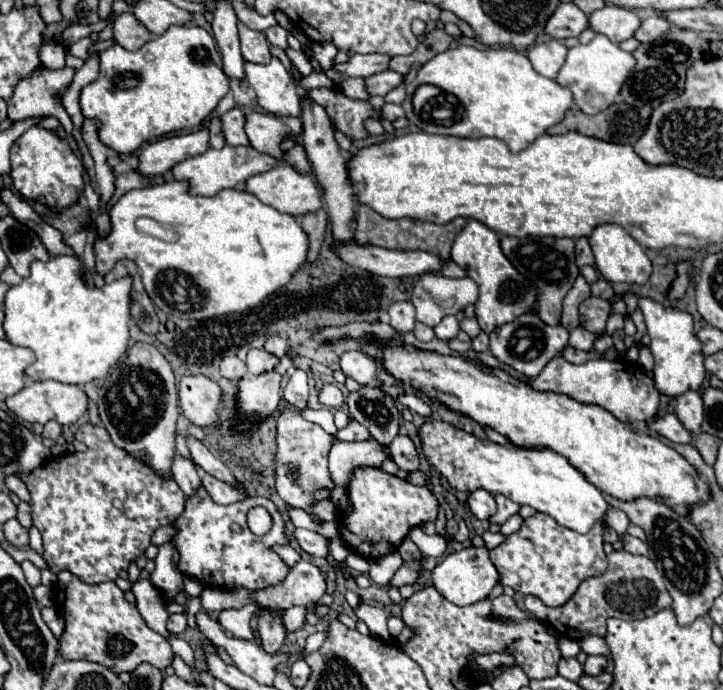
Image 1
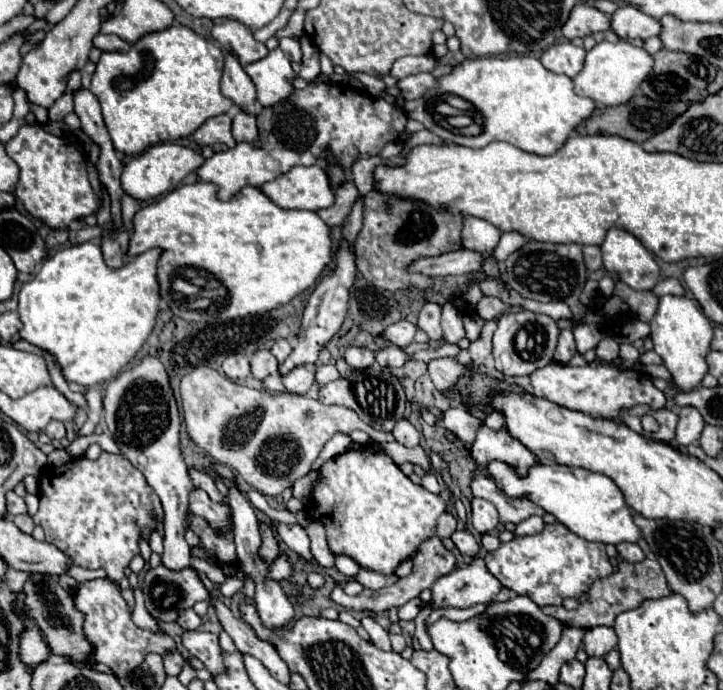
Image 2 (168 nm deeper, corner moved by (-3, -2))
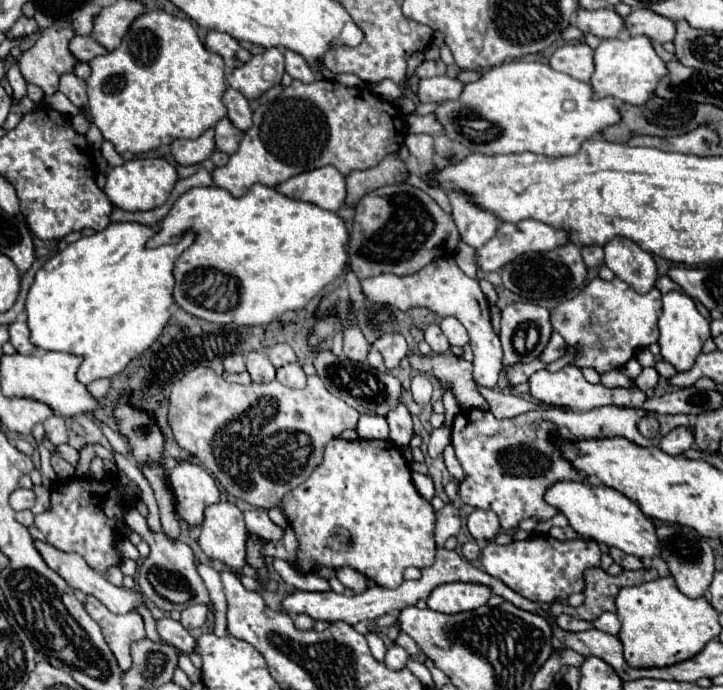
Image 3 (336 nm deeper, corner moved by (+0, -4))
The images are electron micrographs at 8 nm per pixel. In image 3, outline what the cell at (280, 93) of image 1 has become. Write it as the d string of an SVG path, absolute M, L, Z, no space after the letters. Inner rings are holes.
M269 48L253 56L247 64L235 68L225 78L229 86L241 92L247 100L255 100L271 86L275 86L283 74L285 74L283 52L279 48Z

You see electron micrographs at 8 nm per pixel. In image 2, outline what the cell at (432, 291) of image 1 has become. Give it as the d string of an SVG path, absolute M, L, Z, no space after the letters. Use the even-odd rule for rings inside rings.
M426 302L418 316L418 328L422 328L430 340L442 340L442 328L440 328L440 312L442 306L436 302Z

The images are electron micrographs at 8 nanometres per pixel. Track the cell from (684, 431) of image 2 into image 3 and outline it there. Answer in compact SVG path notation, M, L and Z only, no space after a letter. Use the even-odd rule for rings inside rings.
M675 428L675 430L671 430L667 436L661 438L659 448L661 448L665 454L679 456L679 454L683 454L685 450L689 450L691 444L693 444L693 432L689 432L687 428Z

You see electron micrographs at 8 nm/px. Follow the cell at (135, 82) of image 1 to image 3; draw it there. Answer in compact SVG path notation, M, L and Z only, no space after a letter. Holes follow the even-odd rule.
M145 10L143 14L139 14L133 24L129 26L127 34L123 36L123 42L119 48L107 52L105 56L97 56L95 60L89 62L91 66L91 78L87 80L87 98L89 98L89 114L93 116L93 124L101 130L103 138L113 142L113 146L117 148L119 154L123 152L131 152L131 154L141 154L141 152L149 152L149 150L155 150L159 148L161 144L171 144L173 140L177 138L199 138L207 128L213 128L221 118L227 116L227 108L223 106L221 98L223 98L223 92L227 90L227 82L225 82L225 62L221 56L217 54L211 54L199 40L197 36L197 30L193 28L193 24L189 20L183 20L183 18L177 18L177 16L171 16L169 12L165 10Z

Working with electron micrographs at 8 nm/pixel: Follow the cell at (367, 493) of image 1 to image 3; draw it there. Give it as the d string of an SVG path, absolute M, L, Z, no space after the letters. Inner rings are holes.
M333 438L325 448L323 462L301 486L283 496L281 508L299 542L295 568L301 574L309 574L317 566L333 570L349 566L383 588L397 588L403 582L405 568L427 568L435 560L435 512L417 492L409 462L391 440Z

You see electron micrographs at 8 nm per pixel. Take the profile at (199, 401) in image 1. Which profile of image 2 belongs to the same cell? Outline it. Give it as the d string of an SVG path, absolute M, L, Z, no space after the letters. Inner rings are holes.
M200 366L180 382L184 422L190 438L218 462L238 470L242 478L266 496L276 496L306 476L324 444L336 432L364 430L378 442L390 442L390 432L378 432L364 424L354 410L326 406L314 398L298 394L270 396L240 386L214 368Z

